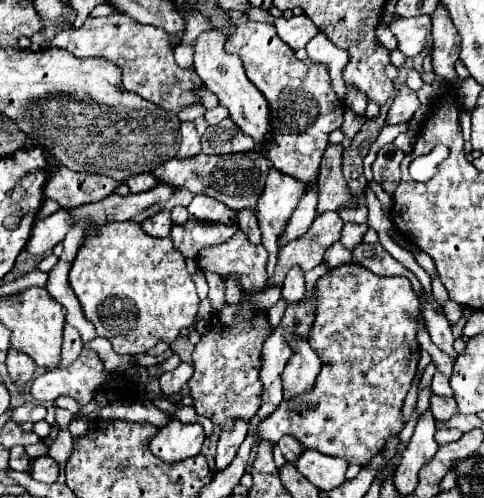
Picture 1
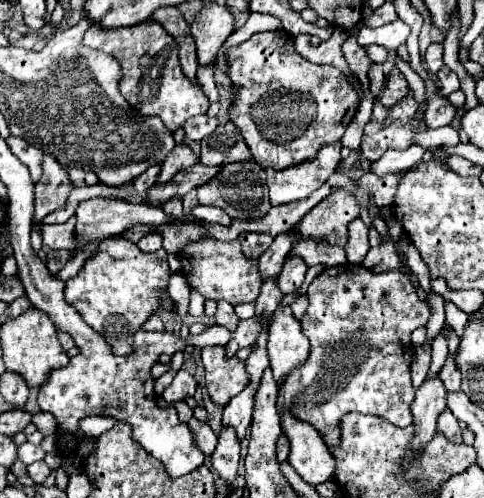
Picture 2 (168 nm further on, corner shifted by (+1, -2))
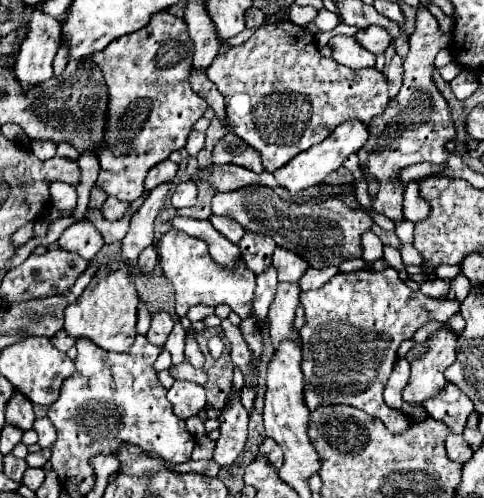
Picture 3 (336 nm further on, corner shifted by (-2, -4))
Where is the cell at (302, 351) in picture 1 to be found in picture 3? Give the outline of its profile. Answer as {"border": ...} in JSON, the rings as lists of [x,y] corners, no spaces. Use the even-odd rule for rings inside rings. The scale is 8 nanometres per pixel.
{"border":[[[279,282],[277,294],[271,302],[269,308],[269,334],[273,340],[273,346],[277,348],[281,340],[297,340],[299,342],[299,332],[293,330],[293,320],[295,320],[295,308],[299,306],[299,294],[301,288],[299,284],[283,284]]]}

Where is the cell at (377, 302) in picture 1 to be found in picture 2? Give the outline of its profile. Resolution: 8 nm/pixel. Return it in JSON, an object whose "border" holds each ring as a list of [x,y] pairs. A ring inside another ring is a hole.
{"border":[[[344,264],[336,268],[326,268],[308,286],[310,306],[302,318],[302,330],[310,340],[310,358],[298,366],[278,392],[278,412],[292,414],[314,426],[324,444],[340,444],[340,418],[348,412],[386,416],[394,426],[412,424],[412,380],[410,364],[414,360],[414,346],[410,334],[428,322],[430,308],[416,296],[416,288],[404,272],[392,270],[376,274],[364,266]]]}

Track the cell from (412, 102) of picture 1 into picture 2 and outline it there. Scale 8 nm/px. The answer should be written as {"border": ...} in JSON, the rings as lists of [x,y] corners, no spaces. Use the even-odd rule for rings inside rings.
{"border":[[[392,68],[392,72],[388,74],[388,82],[386,82],[386,88],[382,92],[382,106],[398,106],[408,94],[408,82],[406,78],[400,74],[398,68]]]}

